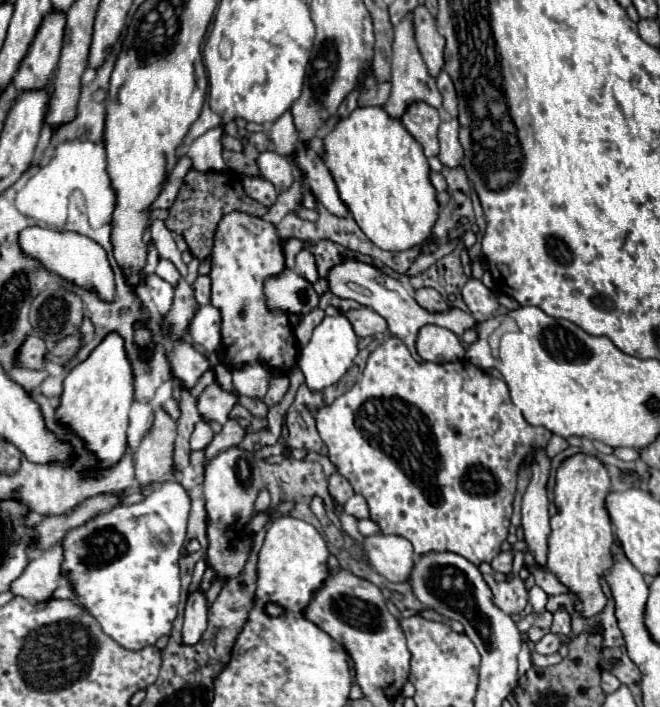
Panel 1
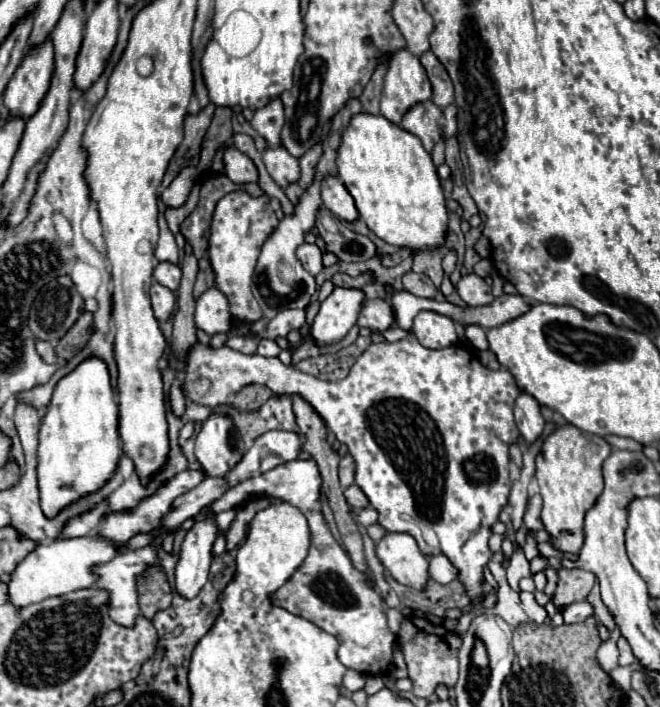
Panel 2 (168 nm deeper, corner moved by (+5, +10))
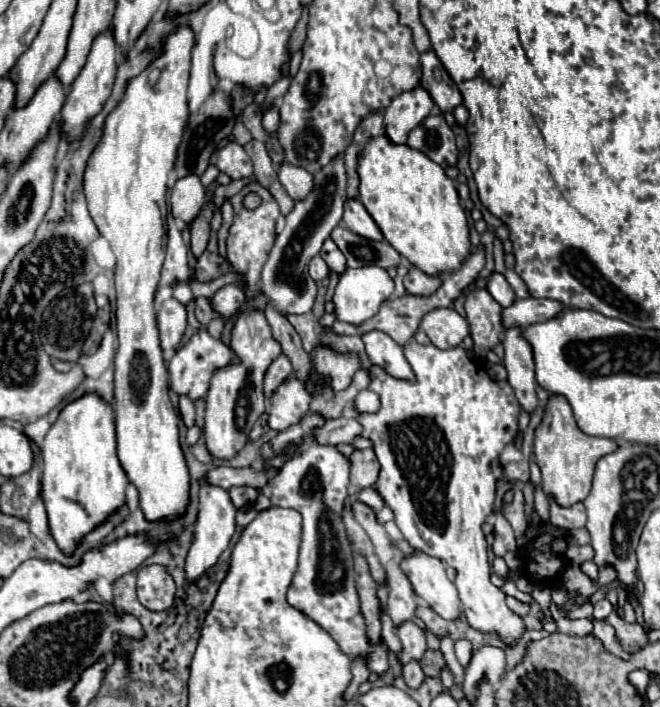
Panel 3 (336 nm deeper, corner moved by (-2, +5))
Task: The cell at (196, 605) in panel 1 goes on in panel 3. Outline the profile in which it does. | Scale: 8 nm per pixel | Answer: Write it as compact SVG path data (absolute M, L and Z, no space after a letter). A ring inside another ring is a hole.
M212 485L200 487L200 505L198 505L198 519L196 519L196 525L194 525L194 539L192 539L192 545L188 549L186 567L184 567L186 581L196 583L218 561L218 557L228 547L228 543L230 543L230 539L236 531L234 515L236 515L236 509L234 509L226 489L212 487Z

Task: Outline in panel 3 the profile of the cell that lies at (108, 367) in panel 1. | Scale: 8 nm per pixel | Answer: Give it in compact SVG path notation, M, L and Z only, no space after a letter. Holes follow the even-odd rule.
M84 393L60 411L56 423L40 443L40 449L44 461L42 499L48 513L50 533L58 547L70 555L86 533L126 501L128 477L116 455L112 405L98 393Z

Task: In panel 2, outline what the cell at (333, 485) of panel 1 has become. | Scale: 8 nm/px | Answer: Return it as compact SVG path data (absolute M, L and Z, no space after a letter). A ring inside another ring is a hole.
M345 454L345 456L341 458L339 478L341 478L341 486L343 486L343 488L351 486L353 480L355 480L355 462L353 462L353 458L351 458L349 454Z

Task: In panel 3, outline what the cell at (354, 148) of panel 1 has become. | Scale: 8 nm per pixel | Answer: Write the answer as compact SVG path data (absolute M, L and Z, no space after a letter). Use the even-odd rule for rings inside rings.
M378 135L368 139L364 149L360 151L360 159L356 163L356 173L360 179L358 199L364 203L370 217L380 227L384 239L414 267L424 271L426 275L436 275L442 271L458 269L462 261L470 253L470 239L468 239L468 223L464 209L460 207L458 191L454 181L444 173L444 169L426 157L422 151L412 149L408 145L398 145L388 139L388 135Z

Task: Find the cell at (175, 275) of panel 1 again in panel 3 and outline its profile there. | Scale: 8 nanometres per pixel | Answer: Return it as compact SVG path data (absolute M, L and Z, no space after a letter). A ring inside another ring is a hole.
M186 281L174 283L174 297L176 297L180 303L184 303L184 305L194 299L194 295L192 295L192 291L190 291L190 287L188 287Z

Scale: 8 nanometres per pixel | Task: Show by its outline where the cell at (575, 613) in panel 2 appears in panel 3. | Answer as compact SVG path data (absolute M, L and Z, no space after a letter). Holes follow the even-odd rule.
M602 599L594 605L594 613L592 613L592 621L598 621L598 619L606 619L608 613L612 611L612 605L608 599Z

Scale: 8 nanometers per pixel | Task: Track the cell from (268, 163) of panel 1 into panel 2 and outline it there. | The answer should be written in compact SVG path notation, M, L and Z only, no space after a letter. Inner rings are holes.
M267 148L263 152L263 162L269 172L269 176L281 186L287 188L291 182L297 182L301 176L299 160L287 154L283 148Z

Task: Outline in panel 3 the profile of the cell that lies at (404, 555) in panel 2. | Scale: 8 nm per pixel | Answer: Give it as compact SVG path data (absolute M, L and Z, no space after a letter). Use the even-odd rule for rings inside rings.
M414 551L404 557L400 569L410 579L414 593L428 603L440 617L456 619L460 613L460 599L454 583L446 577L444 563L428 557L422 551Z

